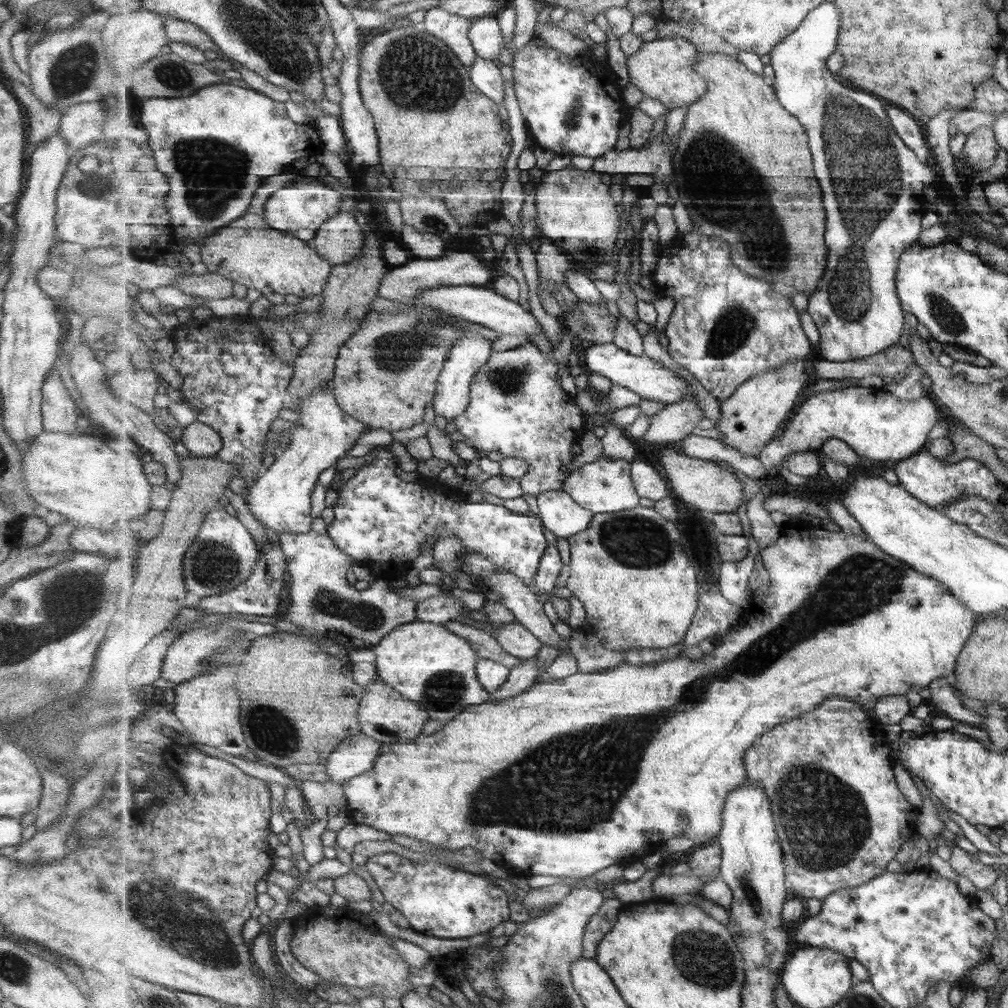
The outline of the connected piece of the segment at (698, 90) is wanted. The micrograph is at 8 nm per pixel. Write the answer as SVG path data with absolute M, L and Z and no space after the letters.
M683 37L655 38L644 42L637 54L628 56L626 66L630 81L644 96L660 100L669 111L688 108L708 91L708 81L696 71L696 60L701 52Z

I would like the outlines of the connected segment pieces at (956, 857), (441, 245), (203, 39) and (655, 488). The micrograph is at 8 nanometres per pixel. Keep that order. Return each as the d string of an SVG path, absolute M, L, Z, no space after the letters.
M957 846L951 849L948 862L951 868L955 868L957 875L968 879L977 891L990 891L1000 878L996 866L984 865L976 861Z
M405 223L400 230L402 244L419 259L438 259L447 255L445 239L428 232L421 232Z
M169 18L166 22L166 31L170 42L184 42L201 50L215 50L215 52L220 50L211 35L192 22Z
M645 458L632 462L632 480L636 489L643 498L649 498L656 502L663 500L671 494L672 487L668 480L659 474L656 466Z

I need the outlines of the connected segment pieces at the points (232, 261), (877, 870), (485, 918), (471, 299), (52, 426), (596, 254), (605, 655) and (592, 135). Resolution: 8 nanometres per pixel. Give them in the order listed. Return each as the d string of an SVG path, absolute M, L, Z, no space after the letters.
M244 214L237 222L202 238L202 262L212 273L217 273L247 288L260 290L275 304L285 304L287 294L311 297L322 294L332 274L332 264L313 247L312 242L301 240L273 228L263 214Z
M830 696L830 699L823 701L815 710L806 712L799 718L788 720L778 724L768 733L761 735L756 740L757 744L745 751L745 768L748 772L748 782L762 784L764 791L768 793L769 800L772 800L773 817L776 818L777 833L780 833L781 847L785 854L786 864L786 885L793 896L802 899L816 898L824 901L838 891L855 888L867 884L887 873L887 864L895 860L897 852L905 842L912 840L912 836L918 831L919 809L915 808L899 790L893 774L893 746L887 738L883 724L874 717L869 717L863 710L862 705L842 696Z
M391 853L369 857L365 863L365 870L370 873L378 885L387 905L402 912L409 919L410 928L427 936L469 938L469 936L491 932L501 922L507 922L511 918L507 892L479 874L457 870L457 868L441 864L438 861L428 861L428 859L426 862L413 862L409 858Z
M438 286L437 288L426 288L418 294L416 302L421 305L437 307L451 316L483 325L483 327L496 331L497 334L524 336L528 343L532 343L539 334L545 332L545 328L537 322L537 318L529 310L525 310L517 302L497 294L491 286Z
M55 367L51 368L41 384L40 414L42 430L65 434L79 433L75 421L80 417L77 405L63 387Z
M570 164L564 169L544 173L535 189L539 232L589 272L595 265L607 264L613 252L617 252L618 204L611 196L610 183L606 179L592 168L580 170Z
M639 505L635 510L594 514L590 527L579 534L570 536L567 541L570 545L569 565L572 571L566 588L583 602L586 609L585 623L578 629L578 635L568 641L572 655L578 662L578 672L603 672L620 667L627 661L626 650L628 648L664 649L678 645L684 640L685 634L692 626L693 619L696 618L695 612L700 608L699 584L697 584L697 572L691 566L691 562L681 546L681 532L673 524L673 521L661 516L658 510Z
M528 41L523 48L521 48L513 58L510 59L510 63L513 66L514 82L516 93L522 108L523 114L526 116L526 121L529 127L530 136L534 139L536 144L545 150L552 150L555 155L570 155L570 156L587 156L592 159L599 158L612 151L619 140L619 132L625 124L625 120L628 120L629 107L623 102L622 87L617 84L617 78L612 70L601 68L598 64L595 64L586 55L578 55L576 57L569 57L549 46L548 44L538 44L538 41Z

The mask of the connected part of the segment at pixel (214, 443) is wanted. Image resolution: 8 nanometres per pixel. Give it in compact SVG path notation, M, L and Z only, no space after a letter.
M201 421L183 428L181 442L195 457L215 456L224 445L219 432Z

